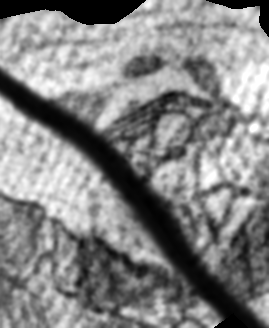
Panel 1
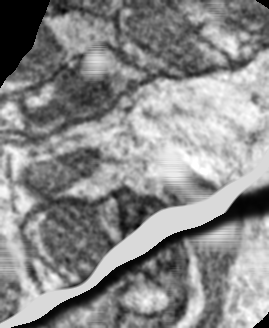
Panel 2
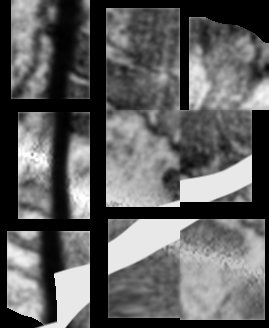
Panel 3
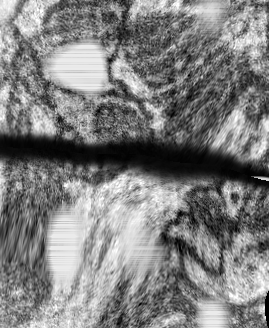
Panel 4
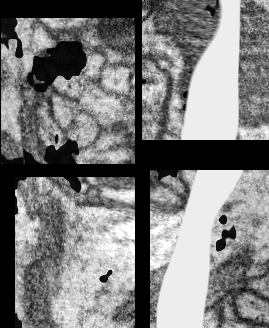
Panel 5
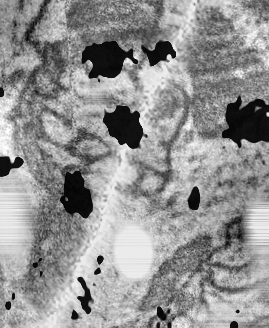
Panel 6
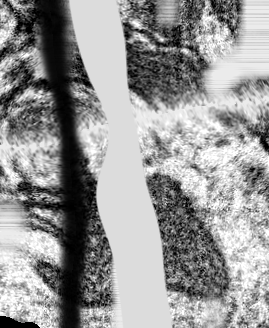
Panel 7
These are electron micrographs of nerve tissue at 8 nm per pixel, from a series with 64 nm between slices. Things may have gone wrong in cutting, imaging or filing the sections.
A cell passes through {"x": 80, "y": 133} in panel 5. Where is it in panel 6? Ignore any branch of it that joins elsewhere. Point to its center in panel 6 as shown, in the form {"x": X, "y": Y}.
{"x": 90, "y": 147}

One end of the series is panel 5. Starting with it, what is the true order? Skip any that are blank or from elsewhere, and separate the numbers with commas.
5, 6, 4, 1, 2, 7, 3

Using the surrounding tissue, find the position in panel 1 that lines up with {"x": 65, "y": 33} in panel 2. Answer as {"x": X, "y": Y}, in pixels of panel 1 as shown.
{"x": 71, "y": 326}

